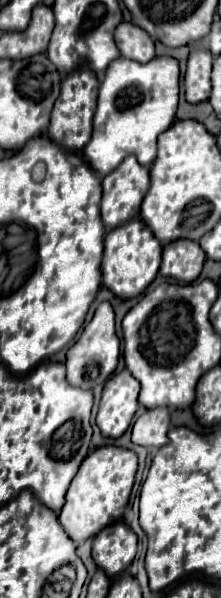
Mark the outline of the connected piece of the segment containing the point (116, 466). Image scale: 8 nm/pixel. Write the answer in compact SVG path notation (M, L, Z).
M101 446L83 460L79 472L75 474L69 486L67 502L59 514L59 522L71 540L85 542L87 538L99 534L99 530L103 530L105 526L121 520L123 510L131 496L135 472L137 472L137 454L133 450L117 446Z

